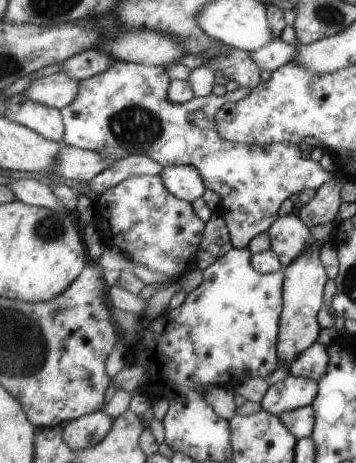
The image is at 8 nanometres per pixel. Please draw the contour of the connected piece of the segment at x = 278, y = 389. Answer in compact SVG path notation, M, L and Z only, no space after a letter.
M288 375L271 385L261 401L261 409L282 415L299 407L312 405L317 399L318 382L300 376Z

